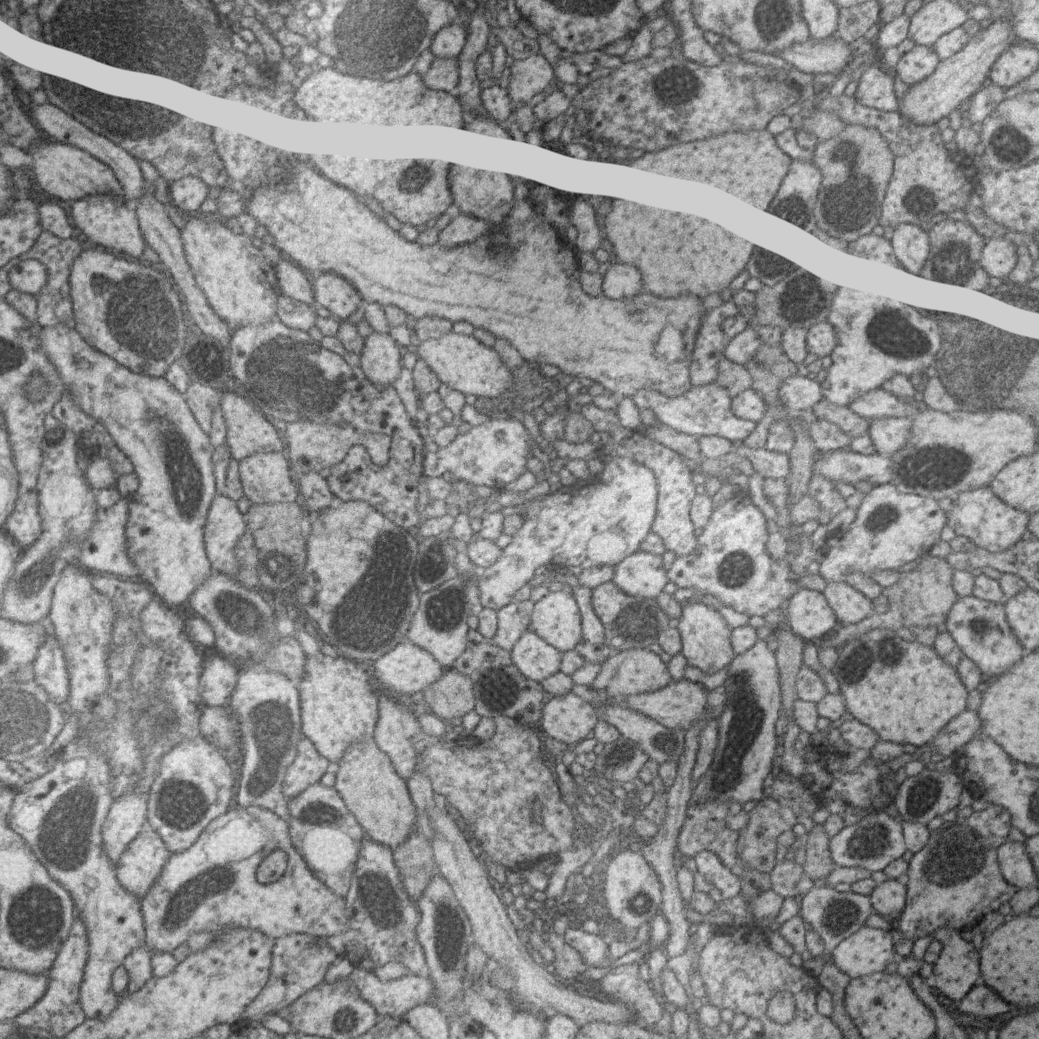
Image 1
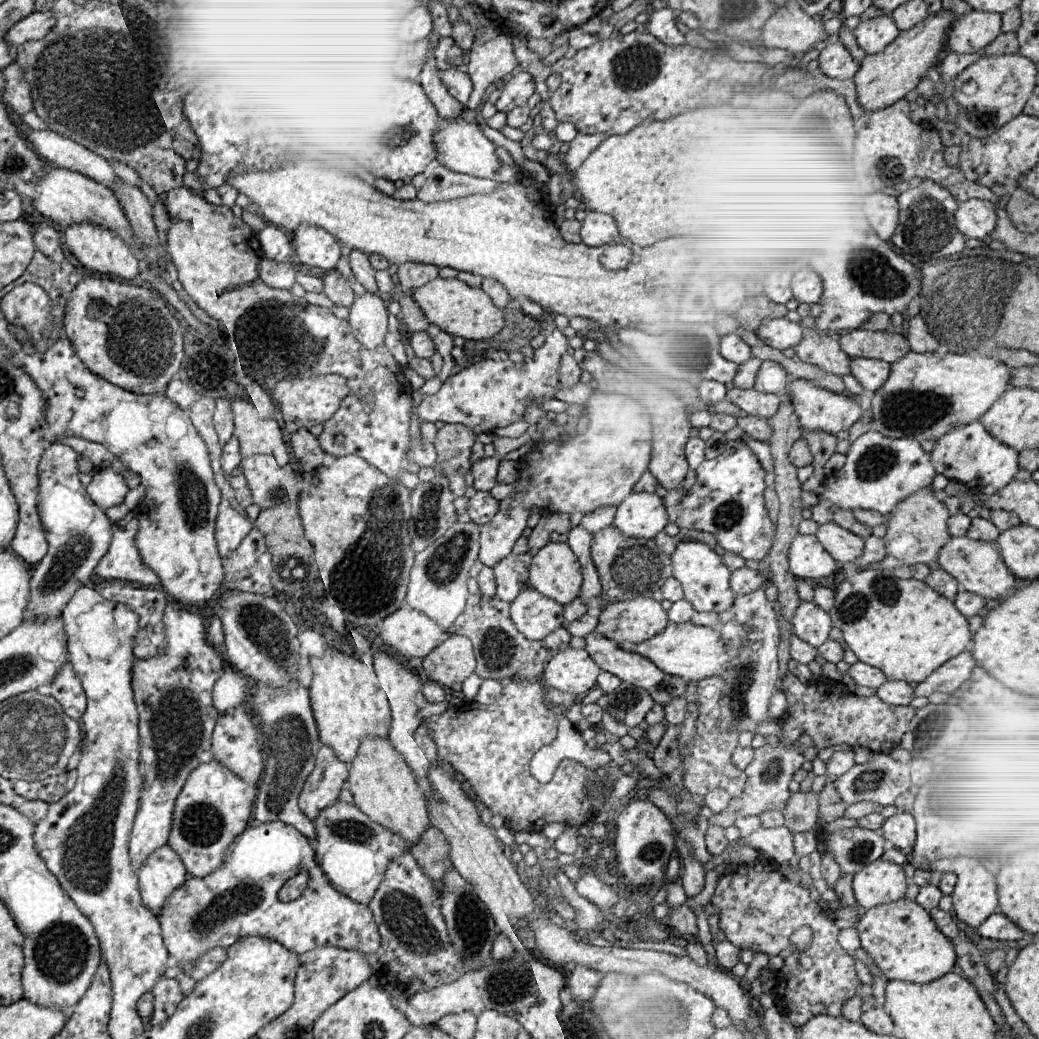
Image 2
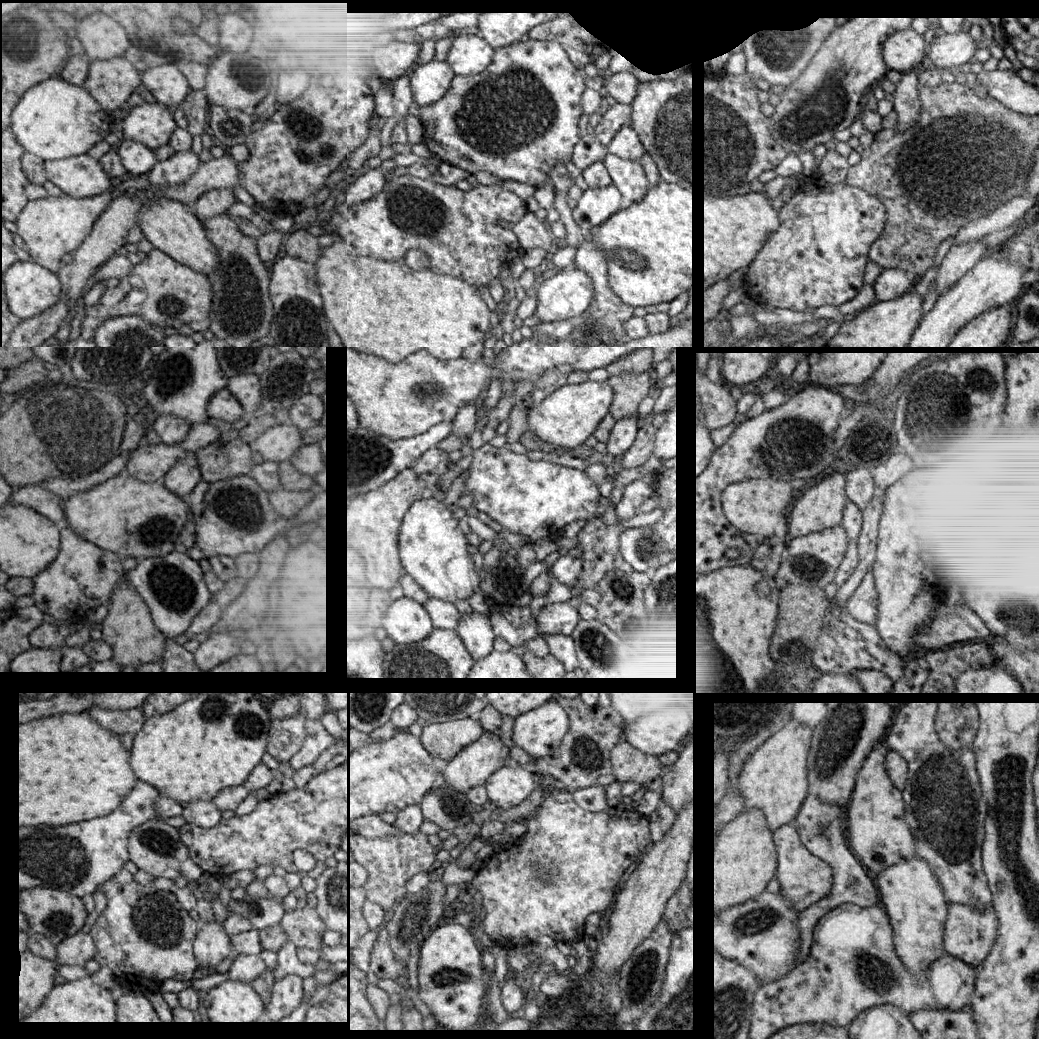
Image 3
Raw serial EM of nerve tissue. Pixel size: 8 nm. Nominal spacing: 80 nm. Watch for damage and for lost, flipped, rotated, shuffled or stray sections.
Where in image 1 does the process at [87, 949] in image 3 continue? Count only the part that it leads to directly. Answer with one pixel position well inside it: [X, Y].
[1015, 866]

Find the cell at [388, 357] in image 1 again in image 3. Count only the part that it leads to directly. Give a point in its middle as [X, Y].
[670, 439]

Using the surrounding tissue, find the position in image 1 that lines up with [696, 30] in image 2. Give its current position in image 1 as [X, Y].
[733, 54]

